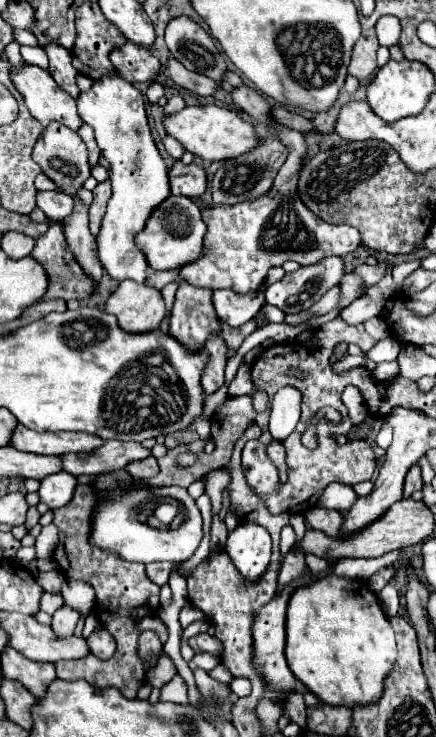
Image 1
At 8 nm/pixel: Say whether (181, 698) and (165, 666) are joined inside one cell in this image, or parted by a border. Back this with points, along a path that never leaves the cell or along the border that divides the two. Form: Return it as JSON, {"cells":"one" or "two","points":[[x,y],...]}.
{"cells":"two","points":[[161,689],[165,684],[167,684],[167,682],[170,682],[177,674]]}

